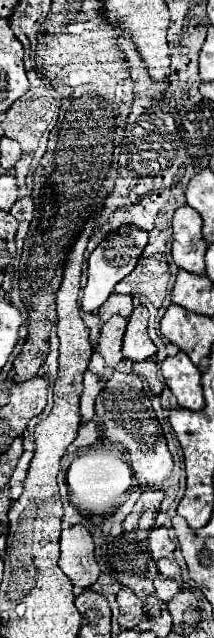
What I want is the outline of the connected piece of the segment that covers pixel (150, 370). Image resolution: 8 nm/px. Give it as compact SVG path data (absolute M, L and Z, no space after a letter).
M147 360L147 362L139 362L139 364L133 364L133 372L141 378L145 378L149 382L149 386L155 390L155 394L161 394L163 390L163 384L159 382L159 370L157 370L157 364L153 360Z

